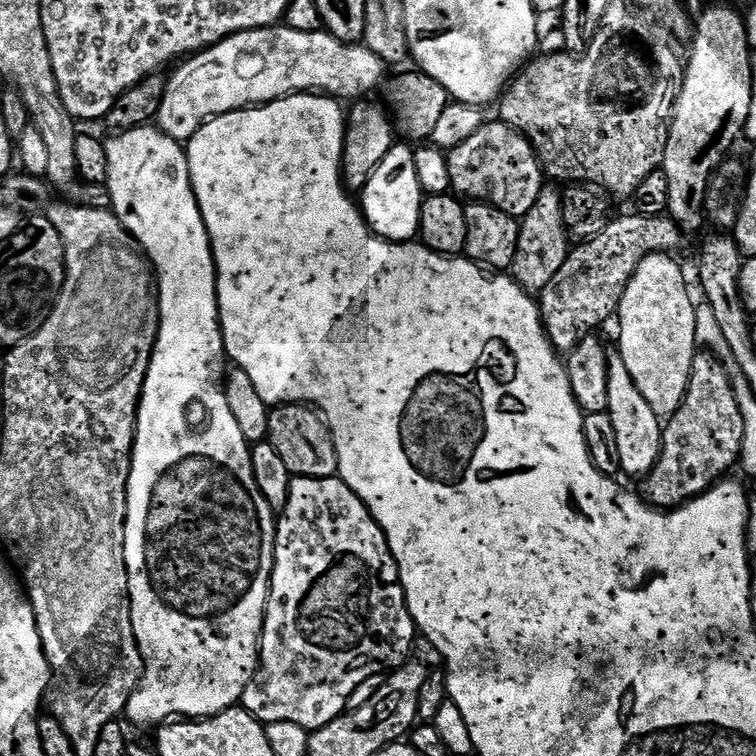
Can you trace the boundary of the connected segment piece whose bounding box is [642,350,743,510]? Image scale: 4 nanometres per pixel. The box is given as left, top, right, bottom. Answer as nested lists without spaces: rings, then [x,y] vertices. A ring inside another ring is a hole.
[[[700,350],[696,353],[696,360],[690,370],[690,382],[686,394],[682,398],[682,406],[673,416],[667,417],[663,425],[664,445],[660,451],[658,462],[654,470],[643,477],[644,492],[642,496],[647,503],[657,510],[671,510],[681,508],[683,504],[700,496],[703,492],[709,492],[715,484],[729,475],[732,467],[737,467],[743,450],[743,418],[738,402],[735,400],[735,392],[731,386],[731,380],[727,376],[727,370],[722,361],[717,360],[711,352]]]

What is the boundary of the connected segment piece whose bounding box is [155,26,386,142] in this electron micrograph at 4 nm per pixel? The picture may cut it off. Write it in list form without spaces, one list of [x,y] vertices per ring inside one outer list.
[[[287,26],[255,28],[227,36],[225,40],[211,44],[203,52],[187,57],[180,66],[181,68],[172,77],[170,75],[167,77],[164,97],[155,123],[160,131],[181,142],[191,140],[192,135],[215,116],[225,116],[237,112],[240,108],[255,108],[269,104],[281,100],[283,96],[327,94],[341,102],[359,101],[367,97],[364,96],[367,92],[372,92],[380,83],[381,85],[385,83],[384,71],[386,71],[384,60],[365,48],[363,43],[347,44],[323,30],[303,32]]]

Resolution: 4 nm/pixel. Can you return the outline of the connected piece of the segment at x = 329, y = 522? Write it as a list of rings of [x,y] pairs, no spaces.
[[[336,476],[326,478],[295,477],[290,486],[290,498],[286,502],[283,512],[279,513],[276,522],[276,553],[272,567],[272,584],[268,588],[268,605],[264,611],[264,628],[260,631],[260,662],[252,681],[244,691],[242,707],[261,724],[267,726],[274,722],[298,722],[298,726],[315,730],[334,722],[334,718],[344,715],[348,707],[350,694],[366,682],[366,678],[383,673],[385,670],[395,669],[403,665],[412,648],[412,643],[418,640],[416,624],[412,620],[410,610],[406,606],[404,591],[400,585],[398,566],[392,557],[390,546],[370,510],[360,501],[358,494],[350,490],[343,480]]]

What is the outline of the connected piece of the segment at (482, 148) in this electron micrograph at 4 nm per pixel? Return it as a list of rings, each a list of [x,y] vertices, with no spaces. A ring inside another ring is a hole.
[[[486,122],[478,134],[470,134],[462,146],[447,153],[451,191],[472,202],[492,204],[506,214],[522,218],[538,202],[538,194],[546,186],[546,177],[536,159],[536,152],[526,137],[503,122]]]

